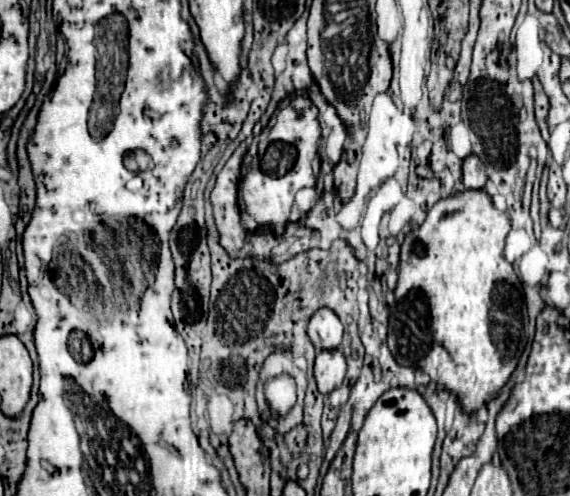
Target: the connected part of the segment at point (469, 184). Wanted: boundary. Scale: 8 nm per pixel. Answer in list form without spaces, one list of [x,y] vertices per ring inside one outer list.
[[[467,156],[463,160],[463,184],[465,188],[483,188],[487,182],[485,174],[485,164],[475,156]]]

